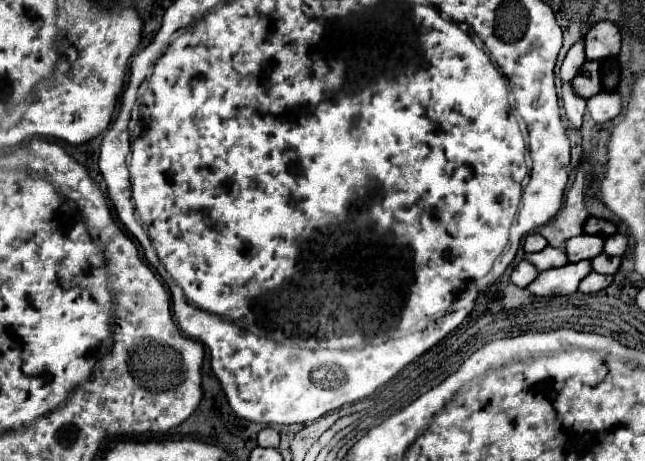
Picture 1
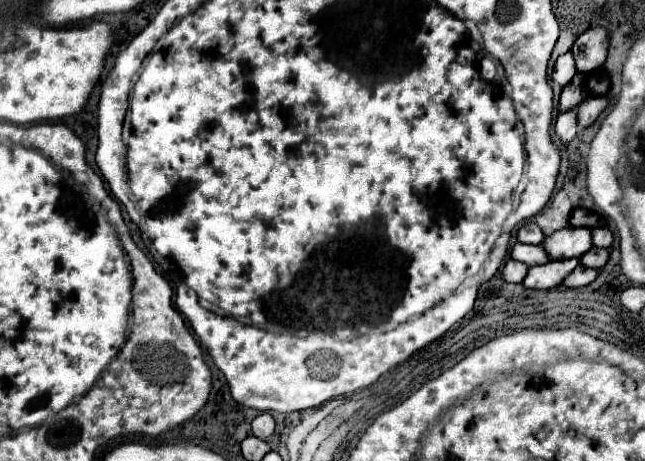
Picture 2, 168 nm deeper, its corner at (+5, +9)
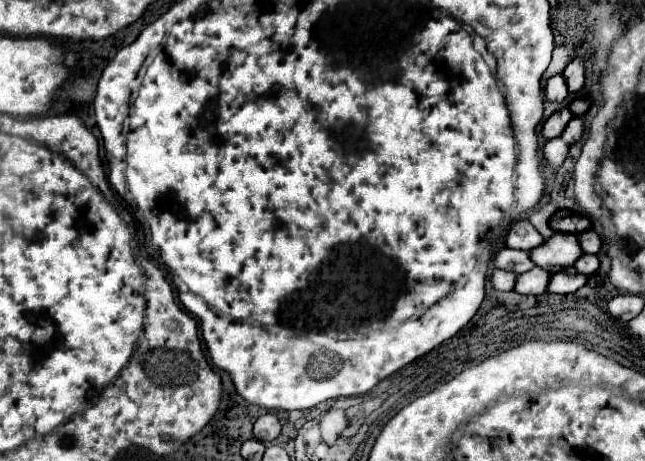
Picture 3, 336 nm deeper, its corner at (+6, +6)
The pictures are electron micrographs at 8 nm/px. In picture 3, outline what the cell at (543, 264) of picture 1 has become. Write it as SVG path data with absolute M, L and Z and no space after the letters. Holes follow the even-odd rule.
M510 247L496 253L494 265L498 269L508 269L508 271L514 271L518 275L534 269L534 261L530 259L528 251L518 251L518 249L510 249Z

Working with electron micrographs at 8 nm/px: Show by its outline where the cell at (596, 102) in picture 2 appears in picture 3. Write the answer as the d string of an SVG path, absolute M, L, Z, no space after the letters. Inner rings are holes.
M572 117L570 123L568 123L568 127L564 129L562 137L568 143L576 143L582 137L582 133L584 133L584 121L582 121L582 117Z

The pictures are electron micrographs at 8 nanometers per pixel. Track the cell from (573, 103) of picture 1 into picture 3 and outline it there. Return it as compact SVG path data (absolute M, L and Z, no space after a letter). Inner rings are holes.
M554 137L552 141L546 141L542 151L544 151L546 161L552 165L552 169L558 169L564 163L564 159L566 159L568 149L570 149L570 145L562 137Z

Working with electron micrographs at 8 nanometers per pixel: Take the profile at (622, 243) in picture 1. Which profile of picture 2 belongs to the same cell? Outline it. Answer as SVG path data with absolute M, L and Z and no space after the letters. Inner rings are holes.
M593 228L591 236L593 236L595 248L609 248L611 242L613 242L613 234L607 228Z

